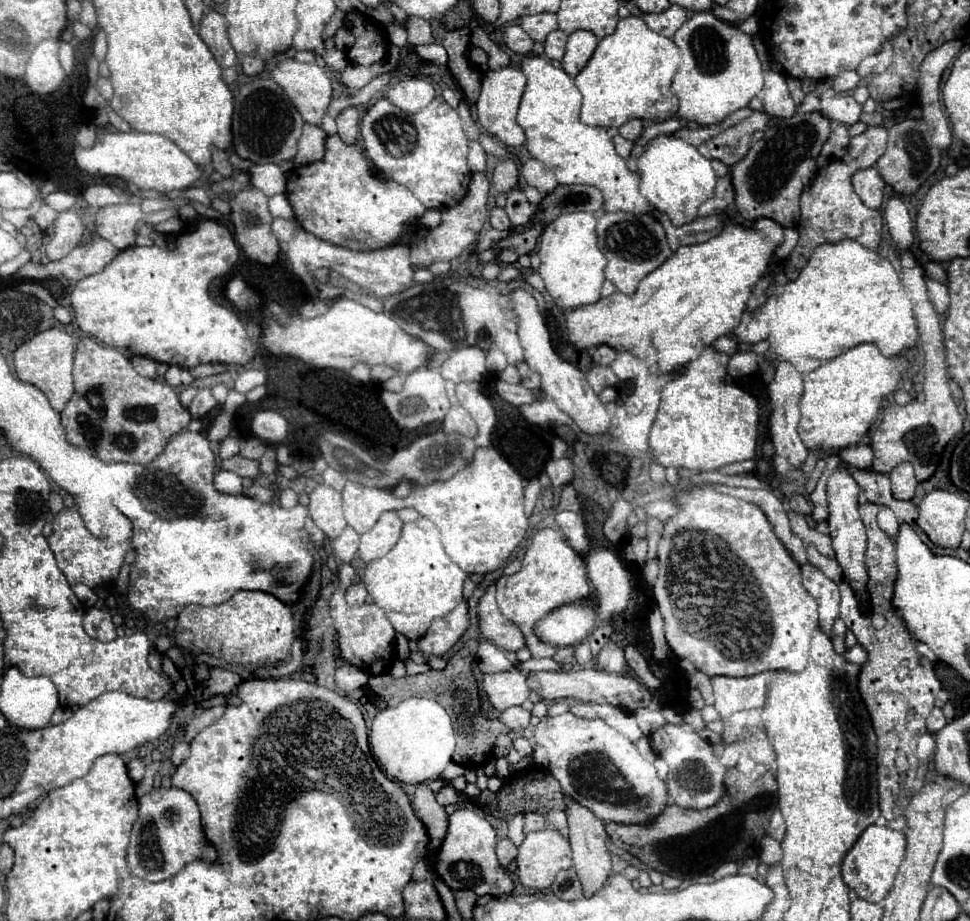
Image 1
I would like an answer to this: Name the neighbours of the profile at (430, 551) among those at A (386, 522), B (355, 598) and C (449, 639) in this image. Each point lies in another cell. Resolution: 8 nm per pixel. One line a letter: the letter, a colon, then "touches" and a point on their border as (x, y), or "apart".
A: touches (389, 550)
B: touches (365, 587)
C: touches (438, 617)

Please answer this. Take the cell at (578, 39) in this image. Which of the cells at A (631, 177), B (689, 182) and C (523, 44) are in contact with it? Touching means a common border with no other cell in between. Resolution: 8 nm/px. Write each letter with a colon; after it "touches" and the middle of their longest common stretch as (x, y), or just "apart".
A: touches (565, 71)
B: apart
C: apart

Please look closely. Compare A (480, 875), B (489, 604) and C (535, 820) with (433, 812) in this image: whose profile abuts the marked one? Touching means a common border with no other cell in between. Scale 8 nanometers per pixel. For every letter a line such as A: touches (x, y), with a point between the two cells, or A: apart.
A: touches (444, 837)
B: apart
C: apart

